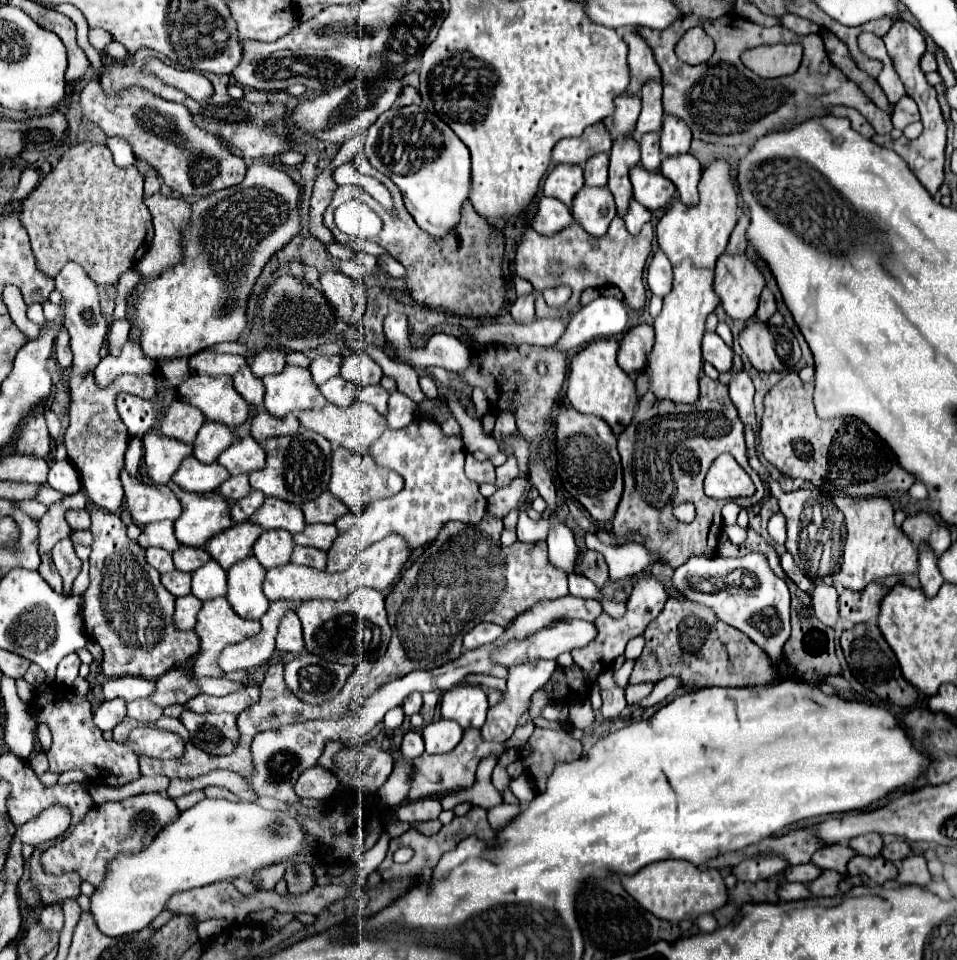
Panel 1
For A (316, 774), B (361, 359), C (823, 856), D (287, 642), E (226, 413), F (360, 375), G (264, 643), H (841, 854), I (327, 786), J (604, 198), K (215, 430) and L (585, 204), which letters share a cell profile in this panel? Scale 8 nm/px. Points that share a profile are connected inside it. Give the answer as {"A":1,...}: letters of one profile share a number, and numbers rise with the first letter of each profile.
{"A":1,"B":2,"C":3,"D":4,"E":5,"F":2,"G":6,"H":3,"I":1,"J":7,"K":8,"L":7}

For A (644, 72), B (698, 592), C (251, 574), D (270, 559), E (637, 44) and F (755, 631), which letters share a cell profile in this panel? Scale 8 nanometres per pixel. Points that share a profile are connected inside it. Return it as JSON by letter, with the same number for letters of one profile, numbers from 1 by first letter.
{"A":1,"B":2,"C":3,"D":4,"E":1,"F":2}

